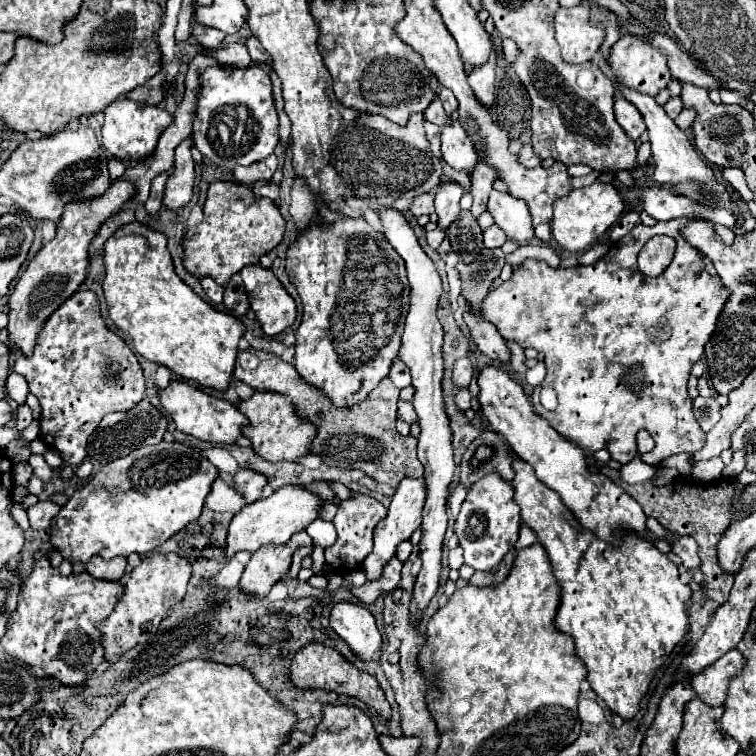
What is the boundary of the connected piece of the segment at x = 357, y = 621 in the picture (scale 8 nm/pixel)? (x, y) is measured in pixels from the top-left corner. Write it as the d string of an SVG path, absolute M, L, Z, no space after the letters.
M338 603L330 615L330 627L348 643L356 657L372 661L382 647L382 635L372 613L354 603Z

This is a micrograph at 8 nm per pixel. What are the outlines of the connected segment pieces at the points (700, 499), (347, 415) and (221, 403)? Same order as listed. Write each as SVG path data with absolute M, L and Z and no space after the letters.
M604 465L600 469L606 477L610 477L614 483L618 483L628 495L632 495L644 509L646 515L656 517L668 531L672 531L674 537L684 537L684 535L692 535L698 541L698 553L702 559L702 567L700 571L706 577L706 595L718 603L726 603L732 583L734 583L734 575L728 575L720 563L718 563L718 555L716 555L716 545L722 537L722 533L726 531L726 527L738 519L748 515L748 509L734 509L732 497L738 495L738 485L736 479L718 479L718 483L698 483L690 477L678 477L674 481L670 481L668 485L654 485L652 481L644 481L644 483L636 483L636 485L628 485L620 479L620 473L610 469L608 465Z
M252 348L239 350L234 377L258 391L276 391L282 395L290 395L296 411L302 417L314 421L314 425L318 427L318 435L312 443L312 453L322 457L326 465L342 469L362 469L378 483L386 483L390 487L396 487L404 477L422 477L422 463L418 463L416 457L418 439L412 435L402 437L396 431L396 403L400 389L394 387L388 377L384 377L382 383L378 383L378 387L372 389L362 403L344 409L326 399L320 389L306 383L292 363L286 363L266 351Z
M184 383L168 385L166 389L160 391L160 403L170 411L178 431L184 431L200 441L206 441L206 443L232 445L242 435L242 427L248 425L246 415L240 413L236 405L232 405L224 399L216 399L194 385L190 385L190 387Z

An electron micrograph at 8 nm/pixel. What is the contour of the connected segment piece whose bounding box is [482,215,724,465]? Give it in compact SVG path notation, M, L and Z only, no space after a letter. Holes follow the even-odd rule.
M689 215L677 219L670 219L670 221L658 221L654 227L638 225L638 227L634 227L630 233L626 233L622 239L618 239L602 259L598 259L594 265L586 265L586 267L584 267L584 265L578 265L578 267L572 267L572 269L560 269L560 267L554 269L554 267L546 265L544 261L528 259L520 269L514 269L510 281L504 281L500 287L492 289L492 291L488 293L488 297L484 299L484 305L482 305L484 319L490 321L490 323L494 323L496 329L500 329L502 337L512 339L512 341L520 343L522 347L534 347L536 351L542 351L542 353L546 355L546 359L544 359L546 369L548 369L546 379L544 379L544 383L542 383L540 387L534 387L534 393L532 393L532 403L534 403L534 409L538 411L538 415L542 415L544 419L548 419L548 421L552 423L552 427L554 427L564 439L576 443L578 447L582 447L582 449L586 449L586 451L600 451L600 449L606 449L606 451L610 453L610 457L612 457L614 461L622 463L622 465L628 463L628 461L632 461L634 457L638 457L638 453L636 453L636 433L638 433L640 429L650 431L650 435L652 435L654 441L656 441L656 447L654 447L650 453L640 455L640 459L642 459L644 463L650 463L650 465L656 465L656 463L660 463L662 459L666 459L666 457L670 457L670 455L696 453L696 451L700 451L700 449L704 447L704 443L706 443L706 433L698 427L698 423L696 423L696 419L694 419L694 415L692 415L692 411L690 411L692 399L690 399L688 393L686 393L686 385L688 385L690 369L692 369L692 365L704 355L706 339L710 339L710 335L714 333L718 315L722 313L722 301L724 301L724 299L722 299L722 293L724 293L724 289L722 289L722 285L720 285L718 275L716 275L714 269L710 267L710 261L708 261L698 249L694 249L694 247L682 237L682 233L680 233L682 227L694 218L698 217ZM654 235L668 235L668 237L674 237L678 245L676 245L676 253L674 253L674 259L672 259L670 267L668 267L662 275L658 275L658 277L646 277L644 273L638 271L638 267L636 267L636 257L638 257L640 249L644 247L644 243L646 243L648 239L652 239ZM544 385L546 385L546 387L552 387L552 389L558 393L558 407L556 407L554 411L546 411L546 409L540 405L540 389L542 389Z

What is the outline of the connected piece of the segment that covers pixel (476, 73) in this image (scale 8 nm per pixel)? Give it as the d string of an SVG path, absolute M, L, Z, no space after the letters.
M492 49L490 59L480 65L474 67L468 75L468 83L474 89L474 95L478 95L478 101L484 103L486 107L492 105L494 101L494 69L496 69L496 49Z

